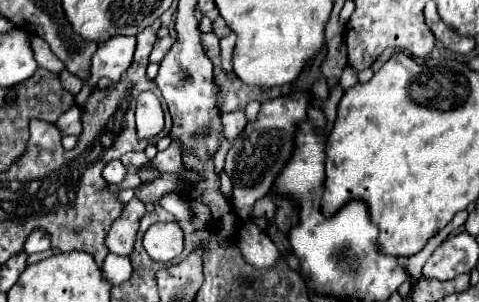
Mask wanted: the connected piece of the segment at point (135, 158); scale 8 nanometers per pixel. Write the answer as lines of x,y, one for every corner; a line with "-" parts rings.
128,152
128,154
122,156
122,164
126,168
130,168
130,166
142,166
146,162
148,162
148,158
146,158
144,152

